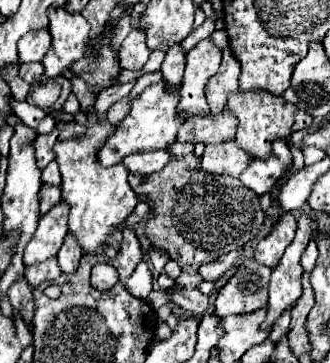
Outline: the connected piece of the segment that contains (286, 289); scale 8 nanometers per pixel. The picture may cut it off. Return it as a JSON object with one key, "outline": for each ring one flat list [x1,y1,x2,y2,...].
{"outline":[[301,216,297,220,297,234,295,240,285,250,283,258,279,260,279,266,271,274,269,282,269,302,267,302,267,318,263,322,263,330,269,330,277,318,291,308,299,296,301,296,301,274,303,268,299,264,301,254,307,248,307,242,311,240,313,220,309,216]]}

